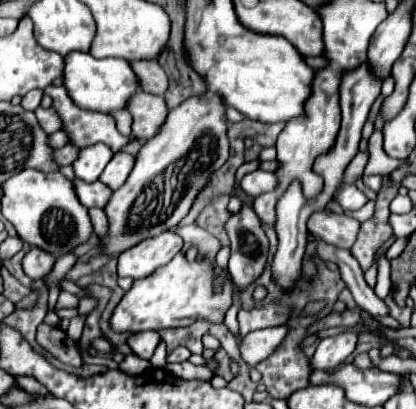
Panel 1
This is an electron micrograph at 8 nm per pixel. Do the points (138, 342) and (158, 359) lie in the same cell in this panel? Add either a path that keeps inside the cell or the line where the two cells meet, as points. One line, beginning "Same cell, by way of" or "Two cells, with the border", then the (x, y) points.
Two cells, with the border (149, 360), (153, 356), (157, 346), (161, 341)

